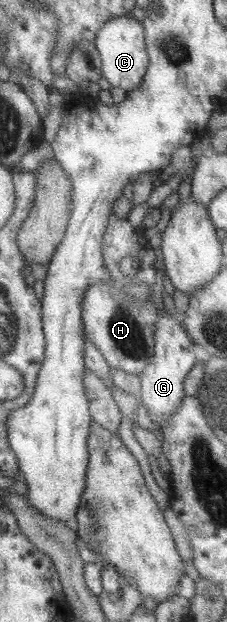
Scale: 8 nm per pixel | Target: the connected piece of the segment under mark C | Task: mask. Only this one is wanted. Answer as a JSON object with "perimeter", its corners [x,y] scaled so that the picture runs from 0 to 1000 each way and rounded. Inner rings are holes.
{"perimeter":[[[524,26],[485,31],[436,50],[423,74],[458,95],[458,124],[498,140],[581,148],[634,133],[661,106],[639,42],[595,26]]]}

